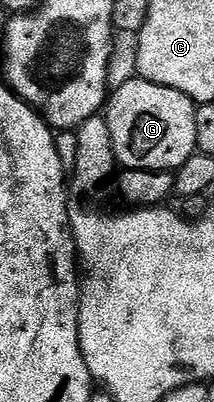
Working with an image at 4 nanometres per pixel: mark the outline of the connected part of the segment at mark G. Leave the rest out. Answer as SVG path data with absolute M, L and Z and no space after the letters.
M142 78L134 79L125 81L116 92L114 89L105 105L105 119L116 161L127 170L177 170L197 152L197 105L181 94L181 90L166 88Z

